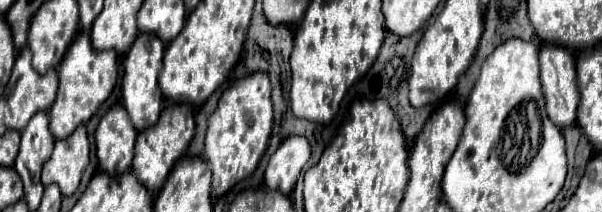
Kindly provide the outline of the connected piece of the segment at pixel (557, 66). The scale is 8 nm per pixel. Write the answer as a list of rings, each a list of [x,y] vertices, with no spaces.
[[[543,44],[539,52],[539,62],[549,118],[559,128],[573,126],[581,98],[575,74],[575,56],[567,48]]]

